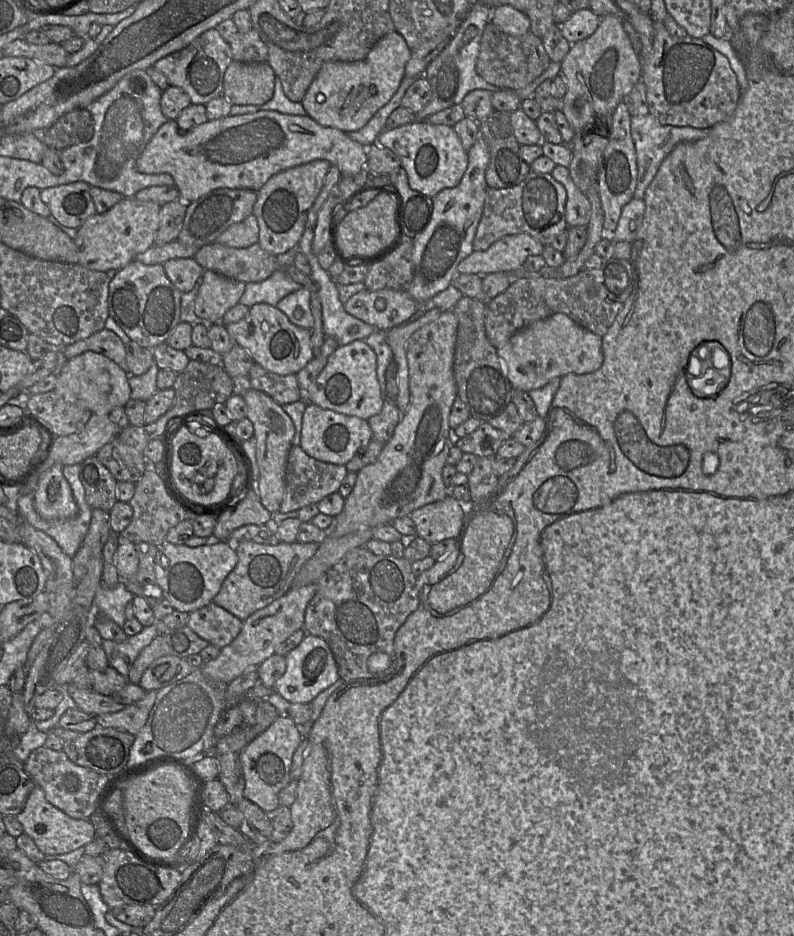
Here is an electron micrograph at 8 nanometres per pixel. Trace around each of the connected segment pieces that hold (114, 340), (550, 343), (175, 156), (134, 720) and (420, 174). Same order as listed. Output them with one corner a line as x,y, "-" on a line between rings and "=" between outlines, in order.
103,328
89,337
69,344
62,349
67,360
86,351
93,351
106,356
129,373
126,364
126,350
122,340
111,330
=
555,313
520,329
497,348
497,355
504,364
513,389
526,392
545,386
555,377
594,372
604,360
602,337
581,327
563,313
=
261,110
254,113
246,113
242,115
228,115
226,117
208,120
205,123
197,125
187,131
182,131
175,120
168,120
155,133
155,135
148,142
137,159
137,170
144,174
169,174
174,182
175,187
179,191
180,198
185,202
193,202
209,192
219,188
229,189
249,189
258,191
272,176
285,171
287,169
296,167
298,165
306,164
314,160
327,160
332,165
335,165
341,171
342,176
351,176
359,173
363,169
367,169
367,148
359,142
353,140
348,133
334,127
327,127
316,122
308,114
306,115
290,115
273,110
=
157,690
147,691
145,696
122,710
95,716
96,724
104,728
115,728
136,735
145,725
155,703
=
416,119
404,126
384,129
377,137
377,143
400,157
410,187
431,198
446,188
459,185
468,166
467,151
453,127
447,125

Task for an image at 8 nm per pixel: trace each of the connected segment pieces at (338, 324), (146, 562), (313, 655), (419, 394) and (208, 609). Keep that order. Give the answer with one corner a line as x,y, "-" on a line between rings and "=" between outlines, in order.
306,227
298,247
310,264
313,282
318,286
322,306
323,332
326,337
335,338
339,345
354,340
365,340
376,328
349,314
339,298
338,284
327,270
324,270
312,251
315,227
=
137,542
134,546
139,559
138,569
129,579
121,582
130,593
144,598
154,607
164,599
154,574
154,562
159,548
147,542
=
306,634
301,643
285,658
286,670
275,682
274,691
289,703
311,703
320,692
341,679
332,650
320,637
=
453,310
443,311
440,316
416,330
406,344
409,368
410,402
395,428
393,436
384,444
377,460
357,472
357,479
350,495
345,498
344,508
333,520
327,535
338,538
362,528
374,529
392,524
397,518
409,516
414,510
441,501
449,495
442,477
447,456
455,443
451,439
449,416
457,398
457,386
453,372
454,350
458,322
=
213,602
188,614
186,626
200,638
220,649
239,634
242,620

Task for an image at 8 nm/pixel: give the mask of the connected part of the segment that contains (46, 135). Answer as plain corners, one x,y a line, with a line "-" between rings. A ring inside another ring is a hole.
84,108
64,114
49,129
34,135
47,147
62,150
90,141
93,134
93,118

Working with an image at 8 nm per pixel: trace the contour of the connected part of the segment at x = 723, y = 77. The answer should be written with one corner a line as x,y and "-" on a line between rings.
655,22
654,29
652,50
643,65
641,79
646,86
649,114
663,125
693,128
711,128
731,117
739,104
741,90
727,57
700,38
670,35
663,22

